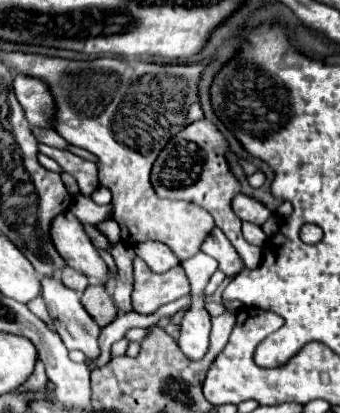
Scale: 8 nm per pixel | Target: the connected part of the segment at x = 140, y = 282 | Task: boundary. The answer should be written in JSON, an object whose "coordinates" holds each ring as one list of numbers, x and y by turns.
{"coordinates":[[134,258,134,292,132,306,140,314,150,314,160,306,174,302,190,292,190,284,182,266,166,274,154,274,142,258]]}

